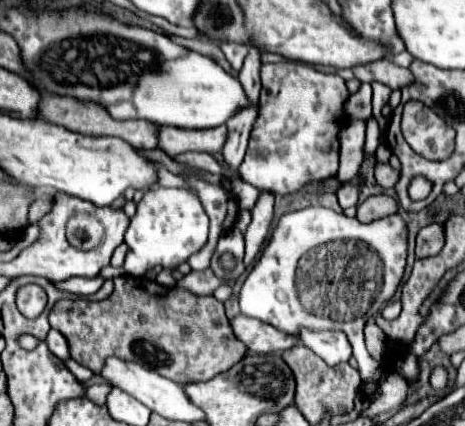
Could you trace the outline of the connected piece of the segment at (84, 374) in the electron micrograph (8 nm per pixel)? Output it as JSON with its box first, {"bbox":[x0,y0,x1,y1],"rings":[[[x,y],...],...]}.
{"bbox":[65,360,93,382],"rings":[[[67,360],[65,366],[67,366],[67,368],[69,368],[69,370],[71,370],[71,372],[81,380],[81,382],[87,382],[87,380],[93,376],[93,372],[91,372],[89,368],[83,368],[83,366],[77,364],[75,360]]]}

